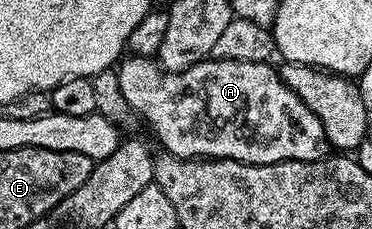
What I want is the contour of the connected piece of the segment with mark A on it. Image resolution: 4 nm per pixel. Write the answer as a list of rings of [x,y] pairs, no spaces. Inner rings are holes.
[[[127,55],[118,62],[117,83],[121,83],[121,95],[125,95],[125,103],[129,103],[132,111],[138,116],[140,113],[151,124],[152,131],[159,136],[159,141],[163,144],[162,148],[178,157],[193,157],[196,159],[224,157],[241,163],[249,163],[250,165],[272,165],[282,161],[322,161],[324,157],[328,156],[329,146],[325,135],[325,127],[321,127],[321,119],[317,119],[317,115],[313,115],[313,111],[309,111],[309,107],[305,107],[305,103],[301,103],[299,96],[283,82],[280,70],[278,68],[274,69],[273,66],[274,64],[265,61],[261,63],[245,63],[244,61],[234,61],[233,59],[225,61],[208,59],[180,73],[168,73],[159,64],[158,60],[150,57]]]

